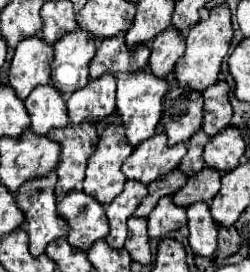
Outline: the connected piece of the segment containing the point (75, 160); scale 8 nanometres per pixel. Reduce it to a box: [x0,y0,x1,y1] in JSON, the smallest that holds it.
[47,122,99,196]

